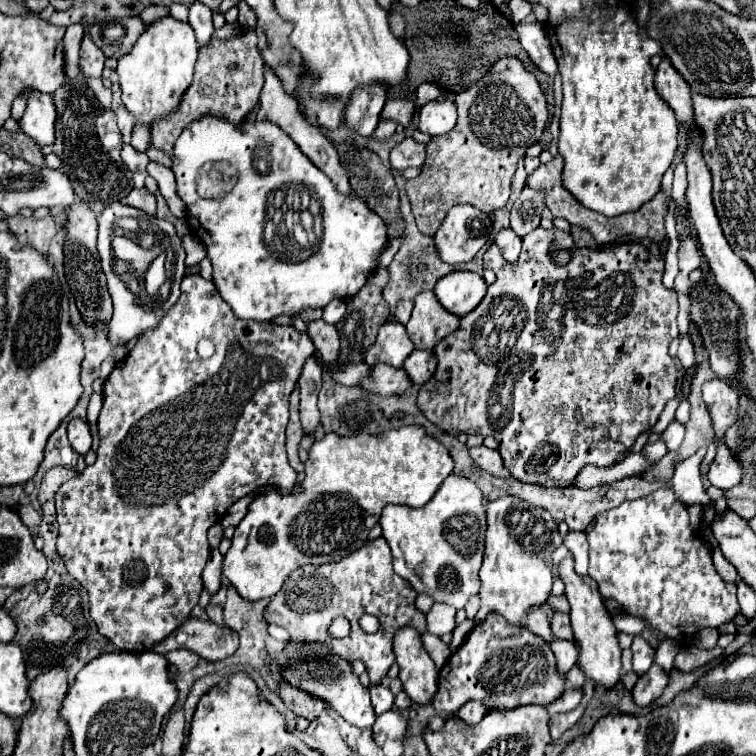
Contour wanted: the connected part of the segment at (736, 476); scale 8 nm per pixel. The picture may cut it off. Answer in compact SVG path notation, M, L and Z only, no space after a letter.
M717 442L717 458L709 466L709 474L707 474L709 482L721 490L729 490L741 482L743 474L745 468L743 464L739 464L739 460L735 460L731 448L727 448L727 444L723 442Z

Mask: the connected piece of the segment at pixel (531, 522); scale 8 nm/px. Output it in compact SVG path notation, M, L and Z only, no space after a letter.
M501 496L487 504L487 534L485 534L485 556L479 570L481 578L481 608L475 616L477 622L485 620L489 612L497 612L511 624L521 624L531 606L545 604L553 574L551 574L551 552L561 546L561 534L551 514L543 508L535 508L519 496Z

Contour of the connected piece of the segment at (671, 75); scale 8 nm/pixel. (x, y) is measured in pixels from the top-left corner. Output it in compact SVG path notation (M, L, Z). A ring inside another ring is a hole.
M663 56L661 64L657 66L657 74L655 74L655 86L659 90L659 94L663 96L663 100L673 108L673 112L677 114L677 120L683 126L691 126L691 118L693 118L693 104L691 104L691 90L689 84L683 80L683 76L679 76L679 72L675 72L671 60L667 60L667 56Z

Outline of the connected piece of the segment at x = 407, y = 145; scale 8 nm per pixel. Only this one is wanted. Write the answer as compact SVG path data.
M405 138L391 150L389 162L397 172L405 168L421 168L425 162L425 144L419 144L413 138Z

